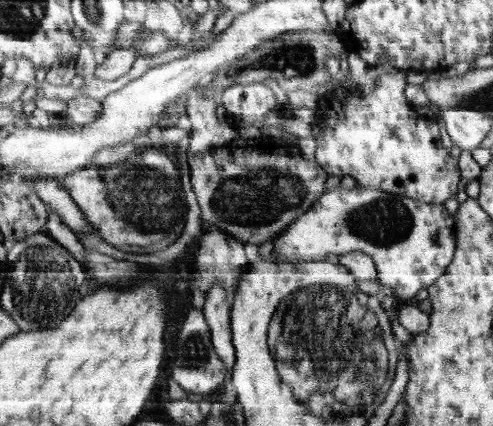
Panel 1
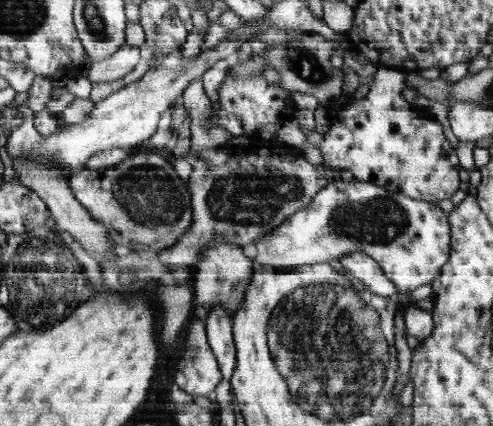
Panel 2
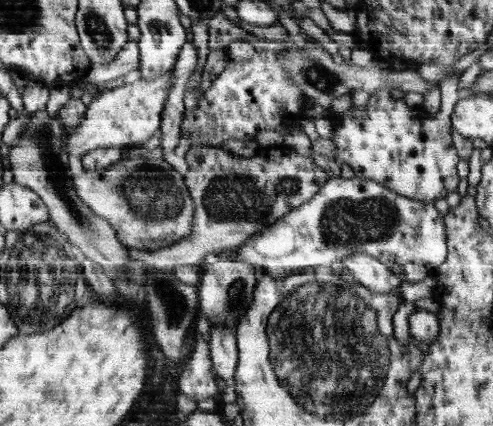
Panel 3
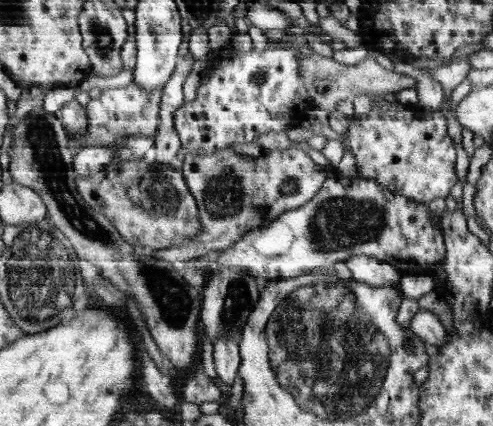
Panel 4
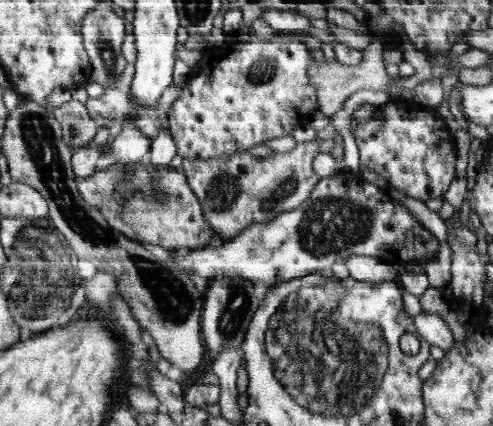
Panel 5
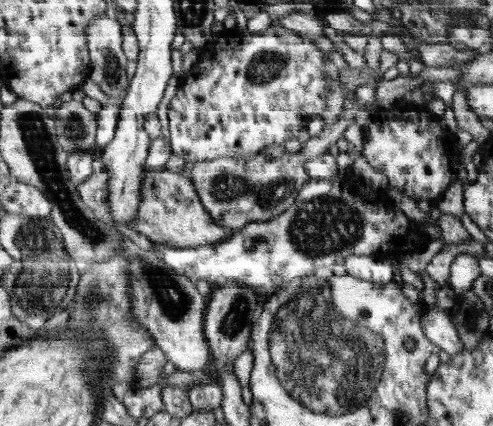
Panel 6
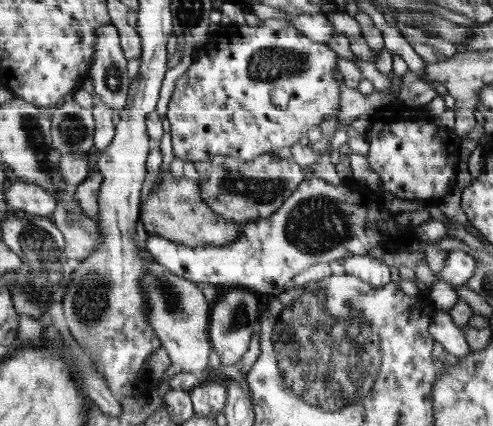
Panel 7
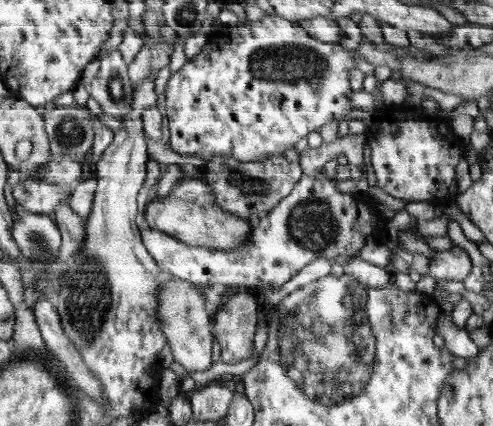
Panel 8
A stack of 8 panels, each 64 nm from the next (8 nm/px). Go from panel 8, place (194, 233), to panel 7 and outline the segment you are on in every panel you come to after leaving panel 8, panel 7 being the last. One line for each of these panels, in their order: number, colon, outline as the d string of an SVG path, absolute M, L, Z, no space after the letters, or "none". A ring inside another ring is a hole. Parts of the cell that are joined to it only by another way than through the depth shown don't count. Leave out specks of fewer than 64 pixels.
7: M169 174L163 176L163 182L157 188L157 192L153 192L153 194L149 192L149 196L141 208L139 220L147 234L155 234L155 236L167 238L175 244L183 244L183 246L191 246L191 248L225 246L225 244L235 242L239 238L239 234L243 232L241 224L225 220L203 200L199 184L195 184L187 178L185 180L173 178Z

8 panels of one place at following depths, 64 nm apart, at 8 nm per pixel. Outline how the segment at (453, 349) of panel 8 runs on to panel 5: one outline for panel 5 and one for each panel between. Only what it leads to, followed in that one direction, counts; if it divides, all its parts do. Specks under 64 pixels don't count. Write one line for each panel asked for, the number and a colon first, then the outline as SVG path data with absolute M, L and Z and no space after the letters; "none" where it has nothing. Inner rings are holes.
5: M421 312L413 320L415 320L415 330L417 330L419 338L423 338L427 344L431 344L431 346L435 346L443 352L453 348L455 342L453 342L453 336L451 336L449 328L443 322L443 318L439 318L435 314Z
6: M429 310L427 314L423 314L423 336L427 340L431 340L431 344L435 344L437 350L455 356L463 352L463 344L457 338L457 332L447 316L447 312L443 310Z
7: M435 310L431 314L431 328L429 328L429 334L431 338L441 344L441 348L447 352L447 354L453 354L457 358L461 356L467 356L471 350L463 338L463 332L461 328L457 328L453 322L451 322L451 316L447 312L439 312Z

